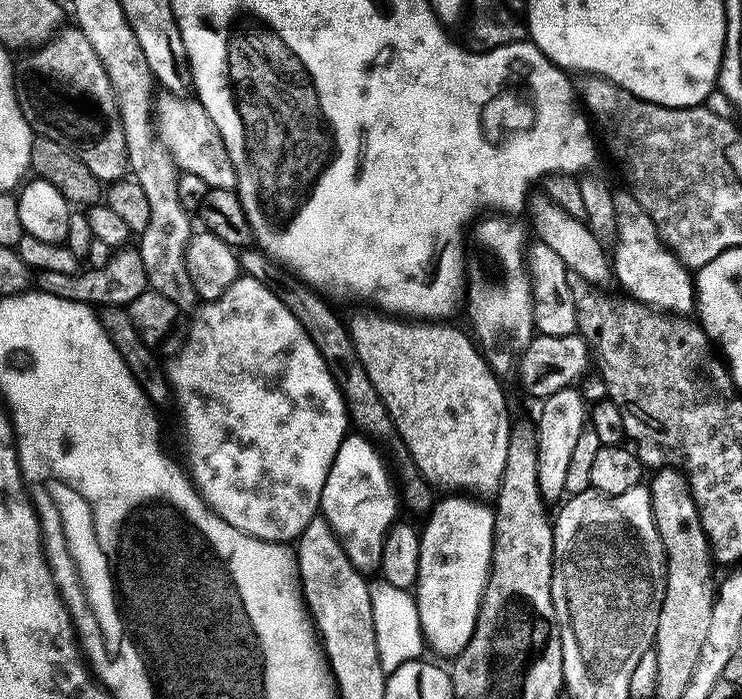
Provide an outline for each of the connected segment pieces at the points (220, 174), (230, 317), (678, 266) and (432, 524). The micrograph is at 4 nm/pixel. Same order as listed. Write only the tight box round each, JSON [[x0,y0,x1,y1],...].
[[154,95,236,189],[166,274,350,541],[610,190,694,314],[414,494,496,658]]

